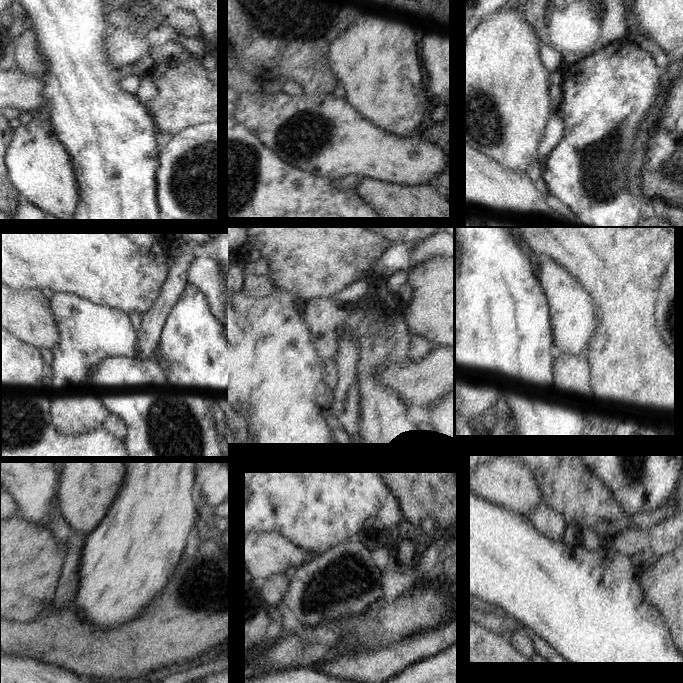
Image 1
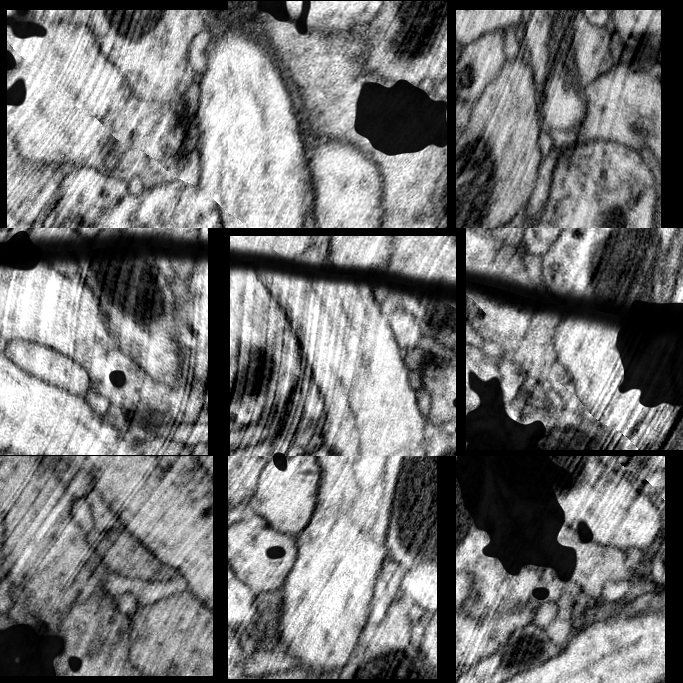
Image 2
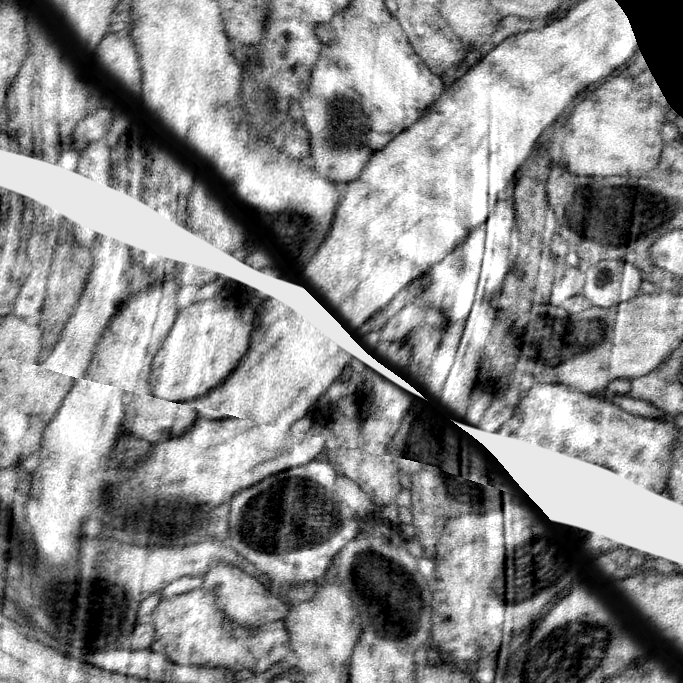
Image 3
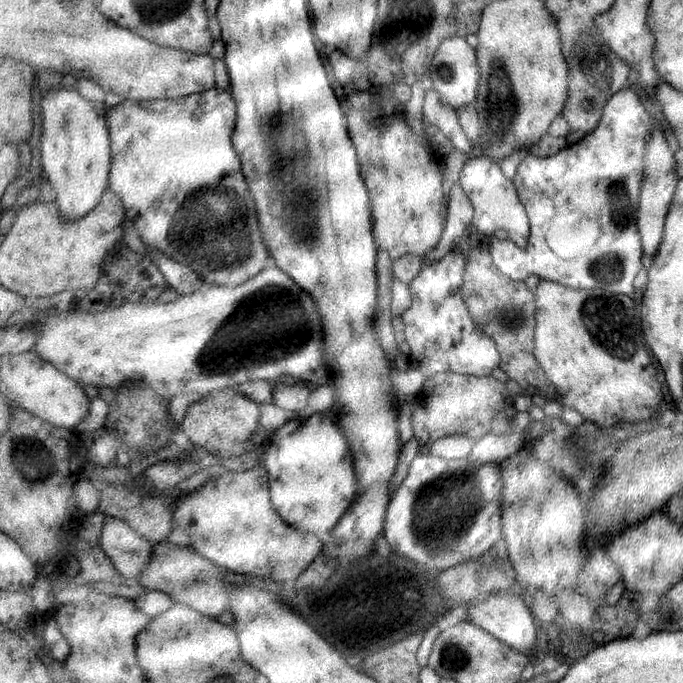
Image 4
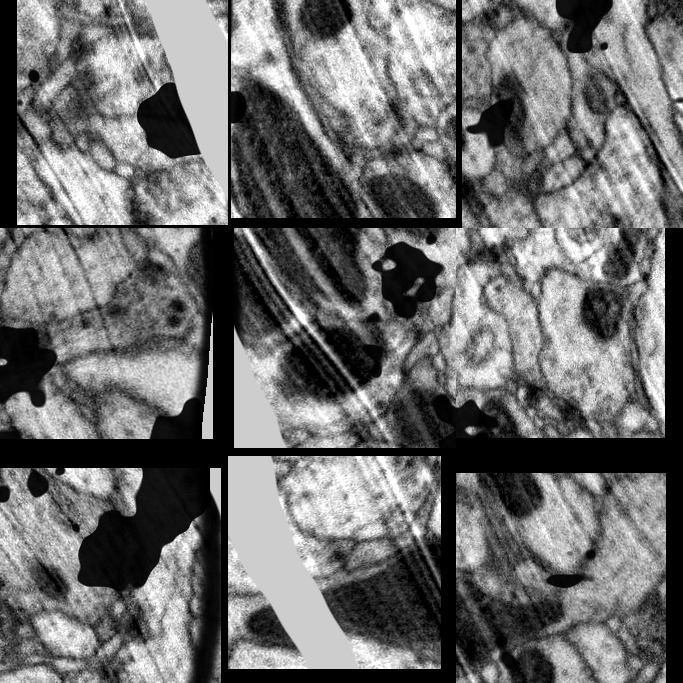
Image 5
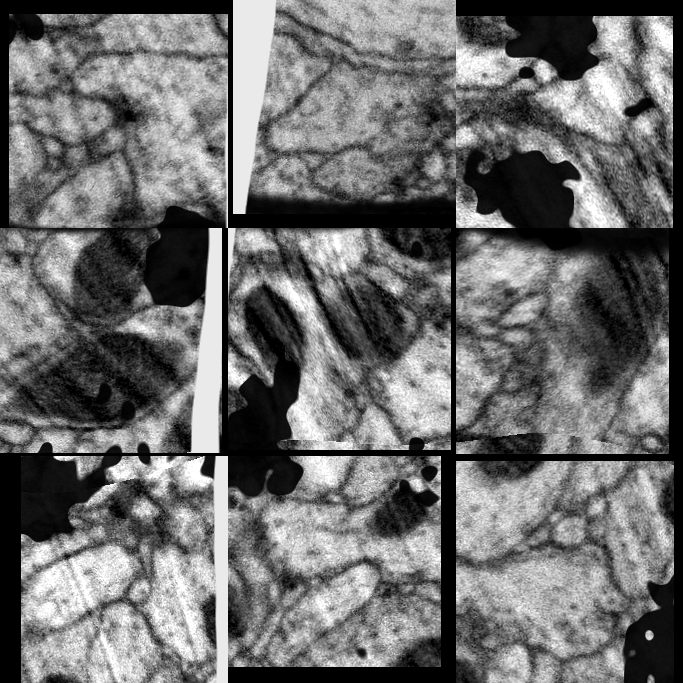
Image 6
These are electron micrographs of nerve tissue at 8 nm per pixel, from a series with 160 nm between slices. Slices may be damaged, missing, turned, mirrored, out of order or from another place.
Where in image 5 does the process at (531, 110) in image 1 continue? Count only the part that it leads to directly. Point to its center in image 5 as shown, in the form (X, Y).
(532, 98)

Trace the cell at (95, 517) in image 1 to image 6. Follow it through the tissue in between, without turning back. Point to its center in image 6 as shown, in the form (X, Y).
(495, 489)

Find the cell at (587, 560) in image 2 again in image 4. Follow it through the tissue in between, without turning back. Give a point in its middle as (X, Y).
(546, 537)

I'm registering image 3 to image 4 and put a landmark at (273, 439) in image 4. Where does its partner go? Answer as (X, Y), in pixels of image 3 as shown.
(224, 283)

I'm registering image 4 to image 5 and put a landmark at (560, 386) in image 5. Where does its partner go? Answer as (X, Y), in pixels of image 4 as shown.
(566, 380)

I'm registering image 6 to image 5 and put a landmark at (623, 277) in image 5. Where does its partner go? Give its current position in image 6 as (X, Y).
(323, 58)

